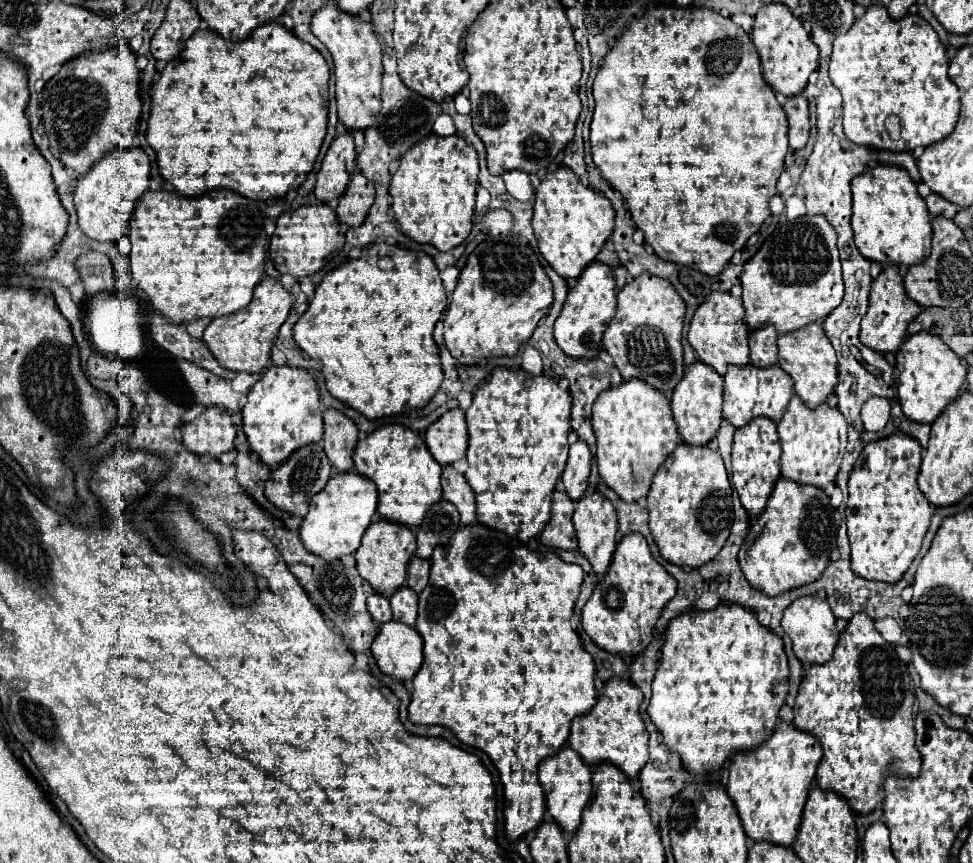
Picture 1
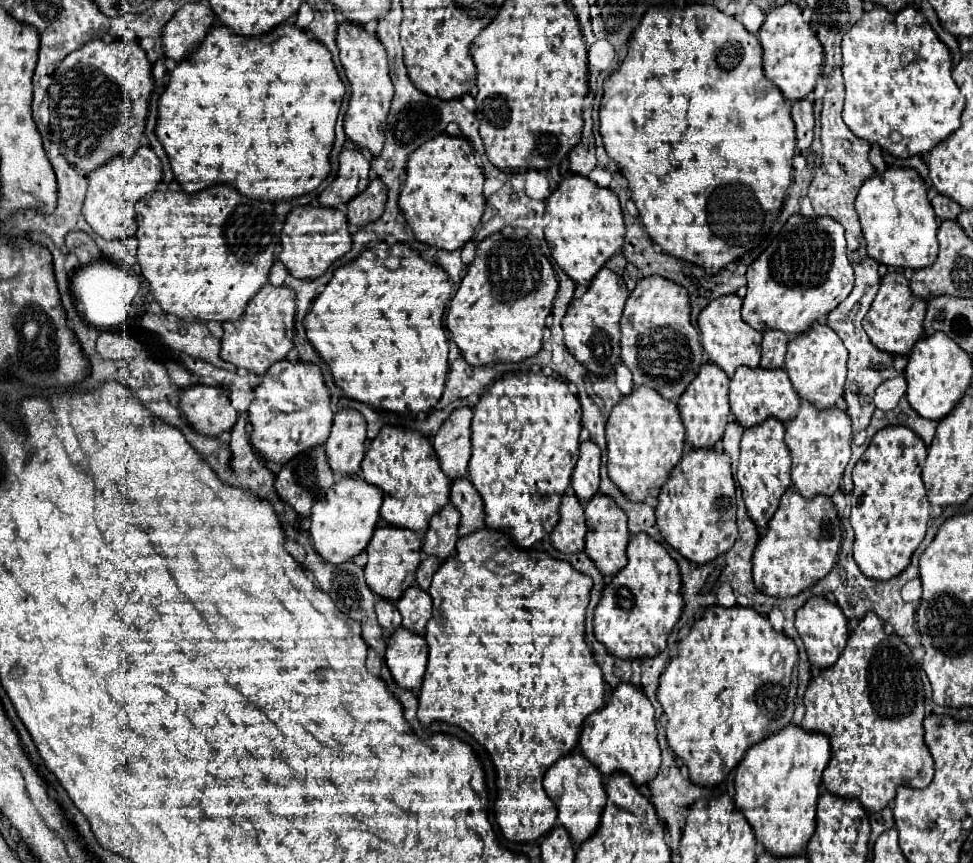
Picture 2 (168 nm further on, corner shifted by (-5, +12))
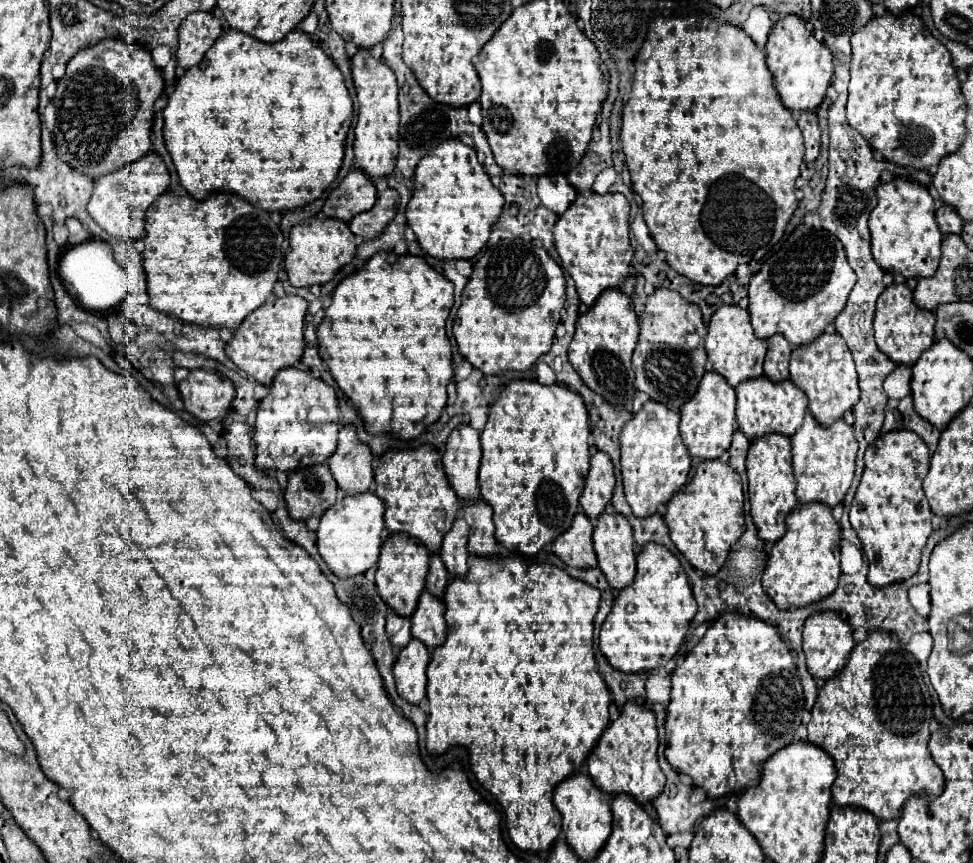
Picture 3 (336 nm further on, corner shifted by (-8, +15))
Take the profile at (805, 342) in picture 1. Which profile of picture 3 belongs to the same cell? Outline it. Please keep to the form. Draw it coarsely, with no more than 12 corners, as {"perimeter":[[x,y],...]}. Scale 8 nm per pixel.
{"perimeter":[[824,332],[798,346],[790,380],[824,426],[860,398],[854,360]]}

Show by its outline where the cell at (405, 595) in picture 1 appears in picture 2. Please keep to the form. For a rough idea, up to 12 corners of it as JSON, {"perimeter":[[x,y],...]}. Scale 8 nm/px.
{"perimeter":[[413,585],[397,601],[405,629],[423,635],[433,615],[427,591]]}

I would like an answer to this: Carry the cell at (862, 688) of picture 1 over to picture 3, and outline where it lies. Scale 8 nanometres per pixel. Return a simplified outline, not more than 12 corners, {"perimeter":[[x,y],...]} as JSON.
{"perimeter":[[888,632],[820,688],[834,804],[878,820],[940,794],[932,698]]}

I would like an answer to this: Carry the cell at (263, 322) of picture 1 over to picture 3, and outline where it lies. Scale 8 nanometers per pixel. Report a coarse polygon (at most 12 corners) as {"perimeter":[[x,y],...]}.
{"perimeter":[[302,296],[246,316],[226,356],[270,386],[304,352]]}

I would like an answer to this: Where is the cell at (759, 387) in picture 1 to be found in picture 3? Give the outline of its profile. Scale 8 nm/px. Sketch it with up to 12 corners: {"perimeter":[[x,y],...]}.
{"perimeter":[[748,378],[736,418],[750,438],[792,436],[808,410],[792,382]]}

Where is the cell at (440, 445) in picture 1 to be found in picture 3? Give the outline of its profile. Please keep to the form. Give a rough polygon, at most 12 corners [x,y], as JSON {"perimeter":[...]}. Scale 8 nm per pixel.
{"perimeter":[[452,430],[444,470],[454,492],[478,498],[480,432]]}

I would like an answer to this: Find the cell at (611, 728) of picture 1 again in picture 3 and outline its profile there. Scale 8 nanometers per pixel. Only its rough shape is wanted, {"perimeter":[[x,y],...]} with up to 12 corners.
{"perimeter":[[622,706],[586,768],[636,802],[664,788],[656,714]]}

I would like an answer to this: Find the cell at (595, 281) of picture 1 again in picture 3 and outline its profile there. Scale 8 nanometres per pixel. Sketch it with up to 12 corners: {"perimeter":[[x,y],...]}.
{"perimeter":[[604,290],[578,318],[570,364],[588,388],[624,406],[638,316]]}

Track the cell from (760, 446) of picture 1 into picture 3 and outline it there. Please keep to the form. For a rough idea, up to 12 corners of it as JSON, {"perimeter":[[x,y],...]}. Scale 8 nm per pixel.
{"perimeter":[[766,434],[746,456],[758,536],[784,536],[798,504],[790,438]]}

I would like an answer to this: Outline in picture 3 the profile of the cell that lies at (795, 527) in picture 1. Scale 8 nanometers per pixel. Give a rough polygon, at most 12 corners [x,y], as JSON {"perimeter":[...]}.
{"perimeter":[[798,504],[762,588],[782,610],[834,592],[840,524]]}

